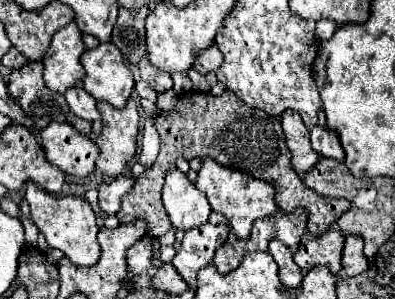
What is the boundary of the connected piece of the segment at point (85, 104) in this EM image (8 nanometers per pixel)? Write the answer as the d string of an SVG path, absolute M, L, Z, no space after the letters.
M69 88L65 92L65 98L67 98L67 104L71 108L71 112L87 122L95 122L99 120L99 110L97 110L97 102L91 94L87 94L85 90L81 88Z

